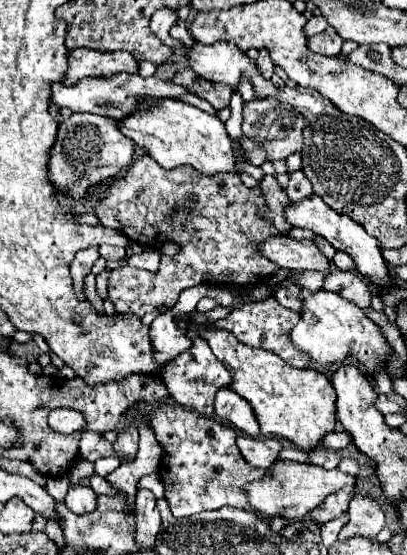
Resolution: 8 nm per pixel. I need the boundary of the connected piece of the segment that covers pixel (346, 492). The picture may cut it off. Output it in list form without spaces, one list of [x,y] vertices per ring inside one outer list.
[[[344,487],[342,491],[336,491],[334,495],[330,495],[330,499],[326,499],[326,503],[322,503],[320,507],[316,507],[314,511],[310,511],[310,517],[316,521],[316,523],[326,523],[326,521],[332,521],[336,517],[340,517],[346,507],[348,507],[348,501],[354,497],[354,489],[352,487]]]

